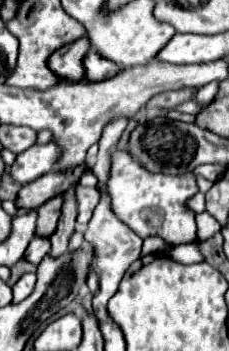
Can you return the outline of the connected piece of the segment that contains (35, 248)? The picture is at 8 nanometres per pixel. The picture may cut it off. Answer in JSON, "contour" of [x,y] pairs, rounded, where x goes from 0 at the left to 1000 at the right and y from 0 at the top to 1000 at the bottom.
{"contour":[[[144,675],[144,687],[127,692],[127,704],[109,715],[109,738],[135,744],[144,755],[170,755],[179,738],[214,721],[214,709],[223,709],[214,675]]]}

